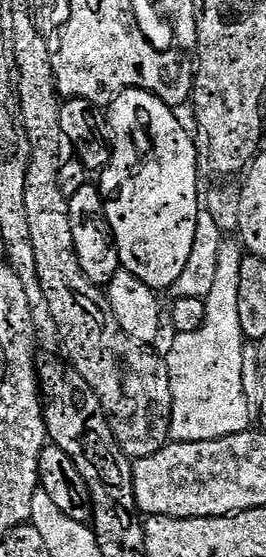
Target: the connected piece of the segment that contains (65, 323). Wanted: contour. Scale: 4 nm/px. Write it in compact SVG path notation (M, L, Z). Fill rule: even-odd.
M82 276L82 280L41 280L38 290L44 293L44 302L48 305L48 314L60 333L62 350L73 370L82 376L84 386L96 393L100 401L99 409L108 414L108 423L116 437L120 450L129 459L152 459L170 441L170 420L172 419L172 396L168 364L147 345L135 342L124 333L114 316L107 293Z

